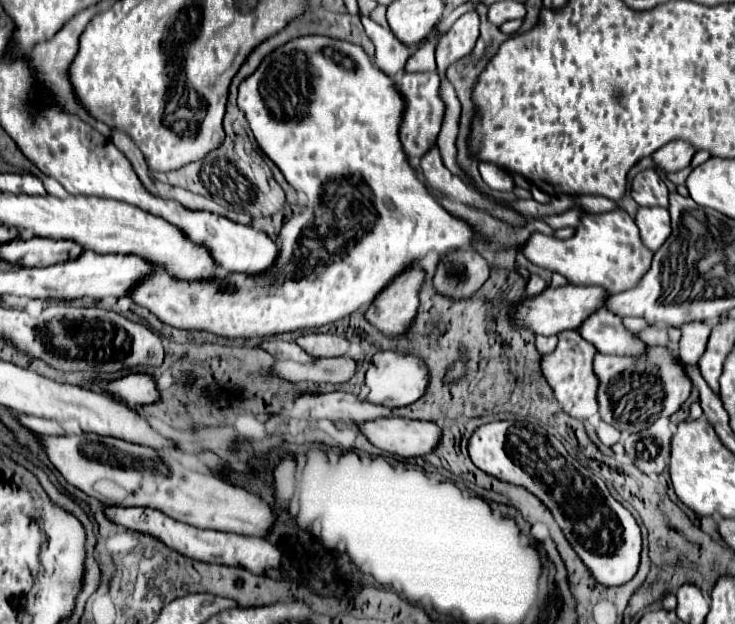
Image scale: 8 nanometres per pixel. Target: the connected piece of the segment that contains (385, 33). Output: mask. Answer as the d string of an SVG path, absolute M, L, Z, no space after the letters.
M361 15L360 19L362 19L362 25L364 25L366 35L370 37L370 41L372 41L374 47L376 47L374 63L376 63L378 67L382 67L382 71L386 71L388 75L394 77L394 75L404 67L404 63L406 63L406 59L410 57L410 53L414 53L420 45L416 45L416 47L406 47L406 45L402 45L402 43L392 35L390 29L380 27L378 23L374 23L374 21L372 21L370 17L366 17L366 15Z

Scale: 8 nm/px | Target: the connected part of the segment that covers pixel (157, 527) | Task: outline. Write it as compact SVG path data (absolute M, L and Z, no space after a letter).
M108 507L106 515L108 515L110 521L114 521L118 525L124 525L132 531L150 533L150 535L162 539L170 549L176 549L178 553L182 553L186 557L192 557L192 559L198 559L198 561L206 561L206 563L214 563L214 565L228 565L228 567L242 567L242 569L246 569L254 575L262 575L262 577L266 575L268 569L280 569L282 561L284 561L282 551L276 545L272 545L268 539L198 529L198 527L174 521L158 509L150 509L150 507Z

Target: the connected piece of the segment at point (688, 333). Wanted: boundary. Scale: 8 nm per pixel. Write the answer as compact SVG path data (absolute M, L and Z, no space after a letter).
M692 321L684 323L680 329L682 329L682 337L678 343L680 359L684 359L686 363L698 363L698 355L702 355L702 351L706 349L706 341L712 327L704 321Z

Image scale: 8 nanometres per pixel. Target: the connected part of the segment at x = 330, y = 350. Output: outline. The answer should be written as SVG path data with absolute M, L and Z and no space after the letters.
M308 333L296 339L296 343L314 357L342 357L348 353L350 341L328 333Z

